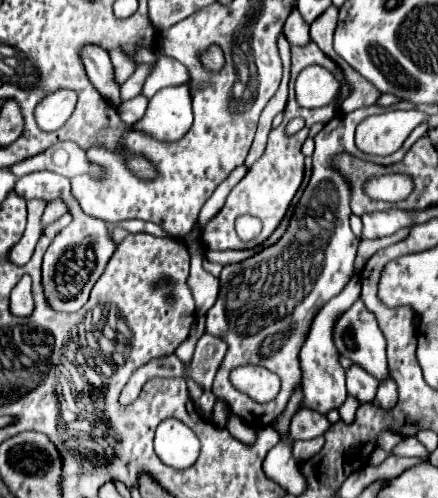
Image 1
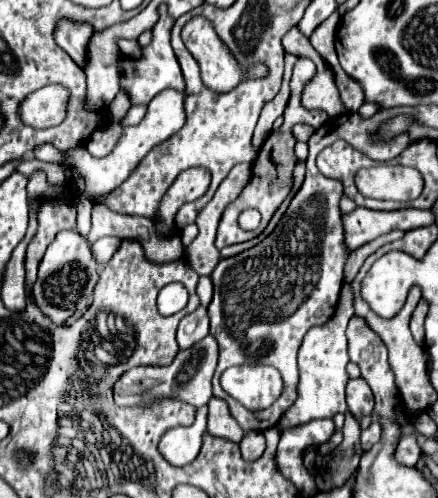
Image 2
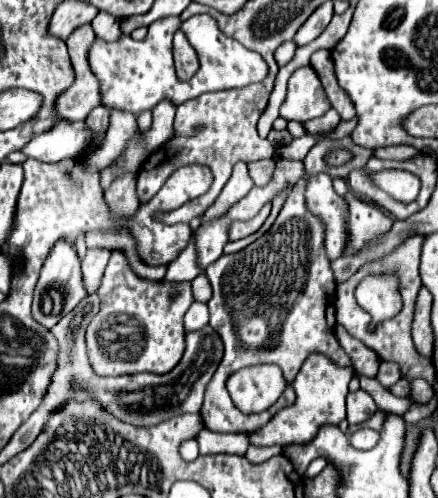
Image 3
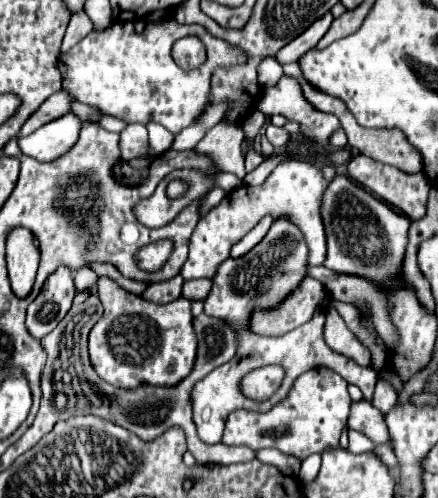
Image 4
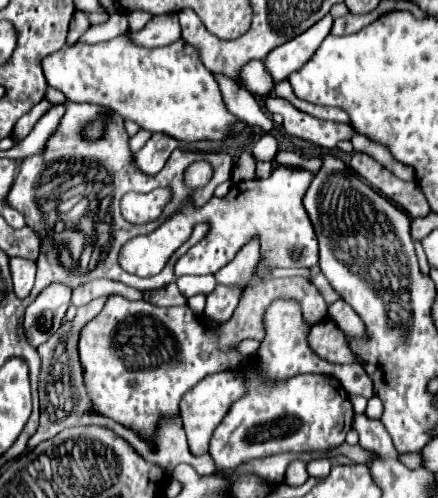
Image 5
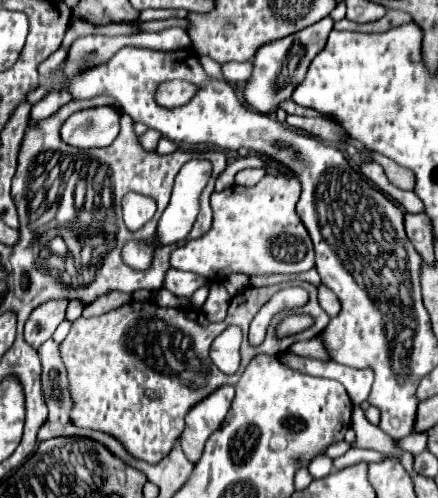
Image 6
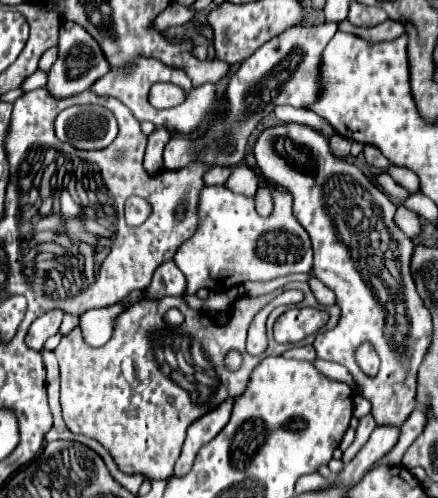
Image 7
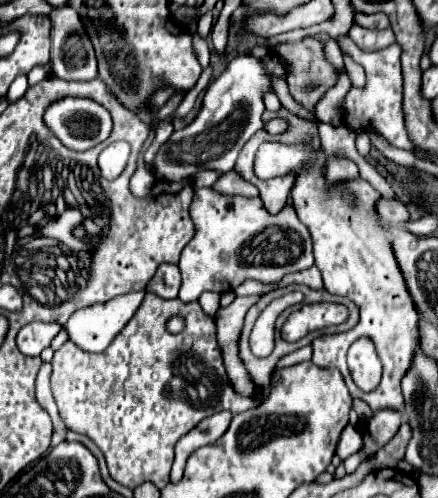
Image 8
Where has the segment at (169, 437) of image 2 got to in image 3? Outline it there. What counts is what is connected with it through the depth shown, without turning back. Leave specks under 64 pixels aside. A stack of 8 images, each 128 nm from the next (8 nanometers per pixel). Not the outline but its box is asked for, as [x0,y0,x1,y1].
[180,438,198,462]

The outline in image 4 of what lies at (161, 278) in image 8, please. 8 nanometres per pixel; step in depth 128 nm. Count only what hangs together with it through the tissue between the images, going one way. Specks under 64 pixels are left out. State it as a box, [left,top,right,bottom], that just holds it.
[182,278,212,300]

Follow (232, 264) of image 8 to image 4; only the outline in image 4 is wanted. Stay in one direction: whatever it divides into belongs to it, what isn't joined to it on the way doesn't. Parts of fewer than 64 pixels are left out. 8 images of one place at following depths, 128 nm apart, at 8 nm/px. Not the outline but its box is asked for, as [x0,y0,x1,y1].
[180,160,328,278]

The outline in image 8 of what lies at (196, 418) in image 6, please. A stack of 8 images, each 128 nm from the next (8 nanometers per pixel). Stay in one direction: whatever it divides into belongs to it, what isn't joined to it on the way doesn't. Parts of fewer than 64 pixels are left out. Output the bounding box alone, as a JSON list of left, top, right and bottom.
[170,412,232,482]

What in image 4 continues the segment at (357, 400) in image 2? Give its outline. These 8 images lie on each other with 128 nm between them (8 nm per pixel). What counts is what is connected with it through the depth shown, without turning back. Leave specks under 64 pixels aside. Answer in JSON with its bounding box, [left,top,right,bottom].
[348,400,388,444]

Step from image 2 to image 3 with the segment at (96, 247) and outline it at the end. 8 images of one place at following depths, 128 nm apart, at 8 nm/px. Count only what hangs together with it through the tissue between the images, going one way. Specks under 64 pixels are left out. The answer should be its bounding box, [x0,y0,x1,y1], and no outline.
[82,248,110,294]

